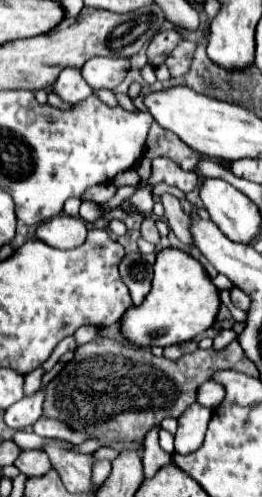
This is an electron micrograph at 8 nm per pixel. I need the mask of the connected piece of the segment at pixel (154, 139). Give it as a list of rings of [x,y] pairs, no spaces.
[[[153,123],[149,129],[145,157],[147,159],[155,159],[155,157],[173,159],[185,171],[195,171],[201,159],[201,155],[197,151],[191,151],[175,133],[163,131],[163,127],[159,127],[157,123]]]

